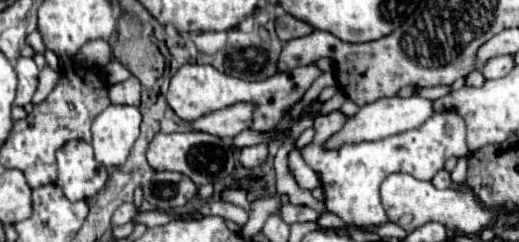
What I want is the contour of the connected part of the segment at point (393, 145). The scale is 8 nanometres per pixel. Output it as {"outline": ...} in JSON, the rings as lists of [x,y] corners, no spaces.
{"outline":[[[339,110],[327,116],[317,116],[313,124],[315,140],[303,148],[303,160],[321,176],[321,186],[327,194],[327,210],[355,226],[387,222],[385,210],[381,208],[379,200],[379,186],[385,176],[393,172],[405,172],[421,180],[431,180],[449,158],[463,158],[469,154],[469,148],[465,144],[465,122],[453,112],[435,114],[423,126],[389,136],[379,142],[351,144],[333,152],[323,150],[323,142],[333,132],[337,132],[345,124],[345,120],[347,116],[343,116]]]}

